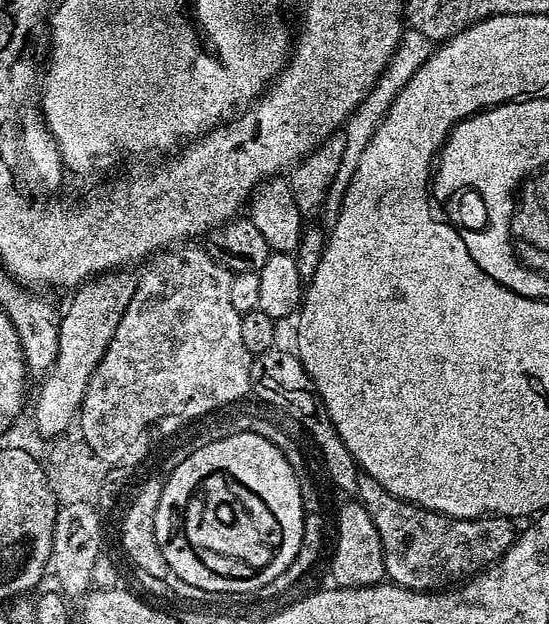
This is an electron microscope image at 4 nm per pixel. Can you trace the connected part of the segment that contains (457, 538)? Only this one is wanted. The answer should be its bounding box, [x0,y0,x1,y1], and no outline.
[356,474,516,592]

